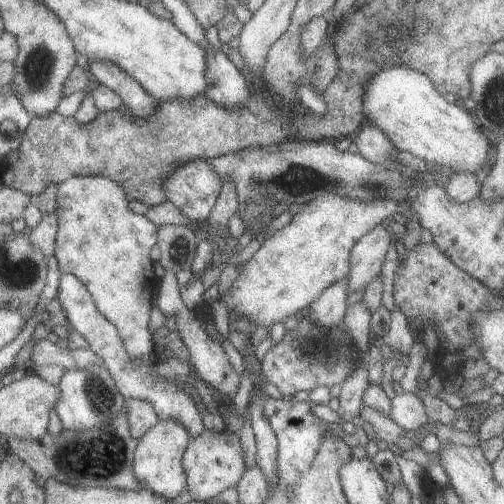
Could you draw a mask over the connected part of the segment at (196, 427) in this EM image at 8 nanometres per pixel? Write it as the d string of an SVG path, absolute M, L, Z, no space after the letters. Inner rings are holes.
M63 274L57 297L67 314L69 324L73 326L75 332L85 338L89 349L100 358L125 399L140 399L149 402L160 420L172 419L179 422L191 434L191 440L202 434L205 429L202 417L189 394L182 389L177 389L177 386L166 377L157 376L154 372L154 364L147 365L131 358L125 351L118 329L98 312L92 295L79 278Z

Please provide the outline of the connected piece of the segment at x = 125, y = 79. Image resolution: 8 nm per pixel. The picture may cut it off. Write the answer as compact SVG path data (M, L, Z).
M88 60L90 73L102 86L116 91L123 100L126 110L140 118L149 117L159 105L151 94L142 88L114 61Z

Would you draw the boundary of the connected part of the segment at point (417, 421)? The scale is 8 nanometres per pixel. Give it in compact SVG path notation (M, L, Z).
M415 393L395 395L391 399L388 417L407 431L418 430L429 422L425 404Z

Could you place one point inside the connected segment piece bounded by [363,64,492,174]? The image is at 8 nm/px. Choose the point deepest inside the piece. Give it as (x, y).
(403, 103)

